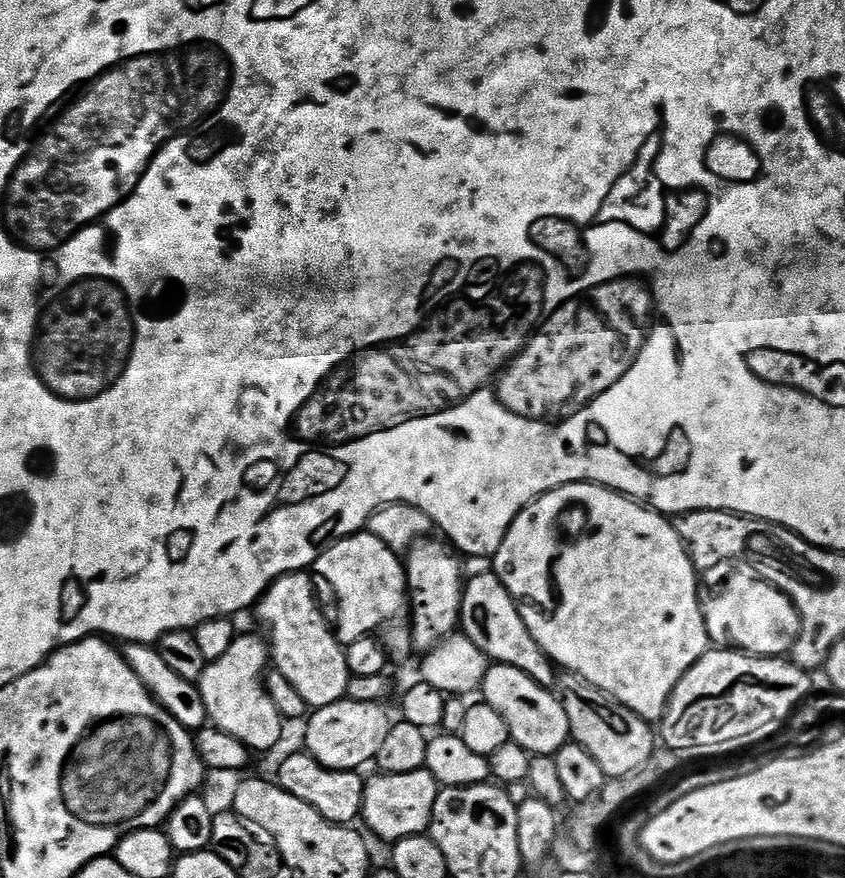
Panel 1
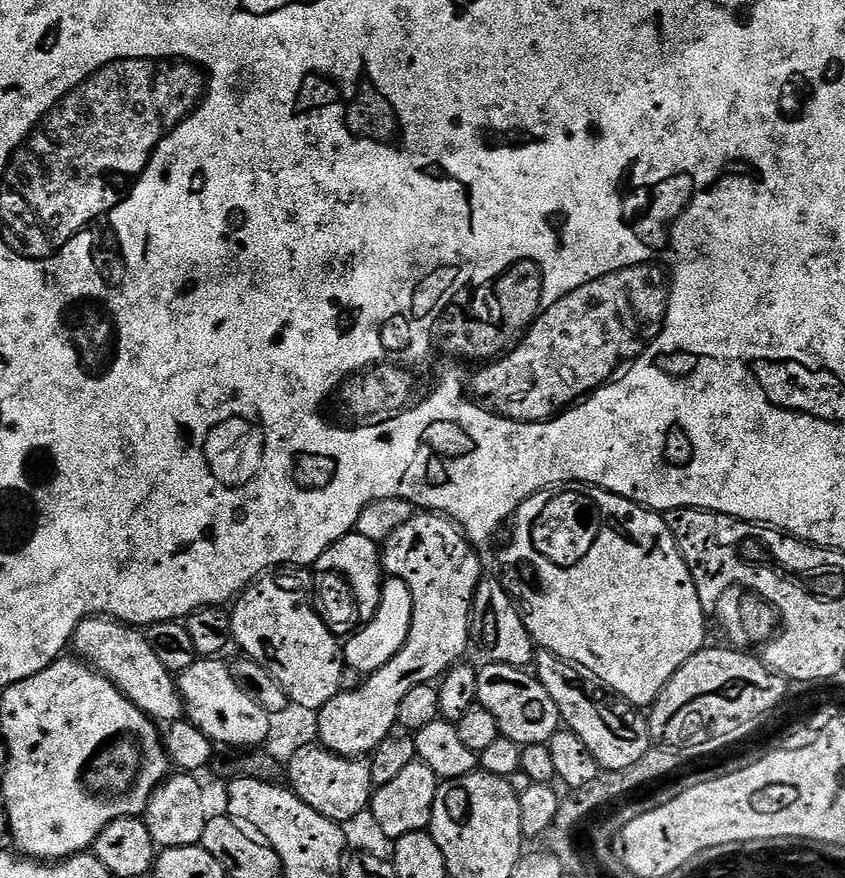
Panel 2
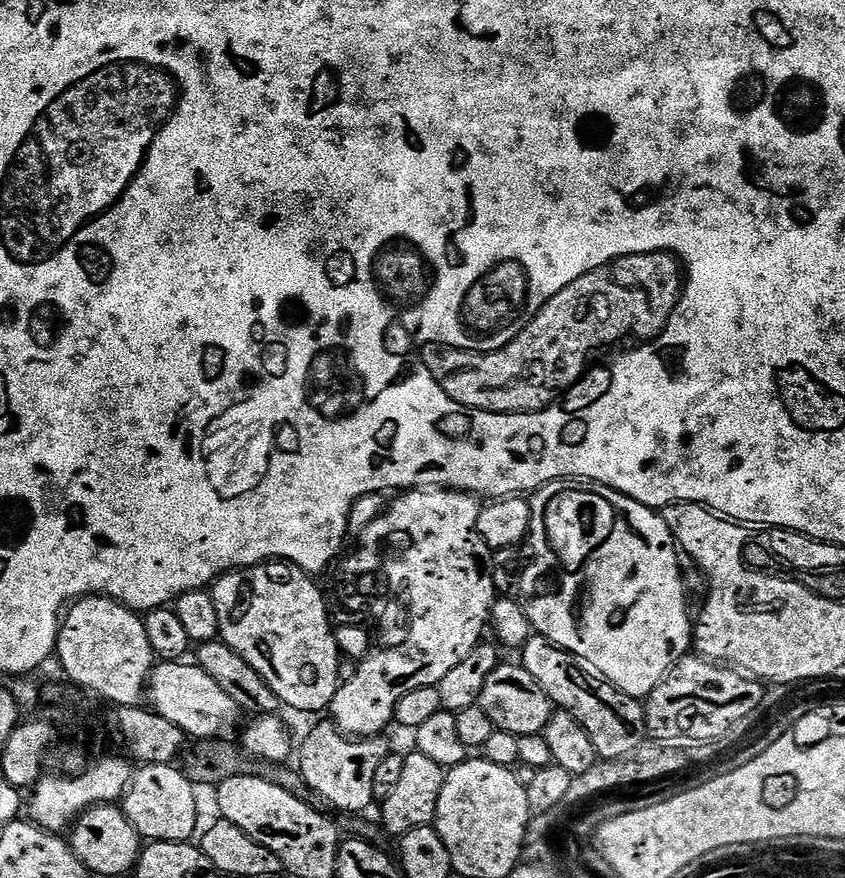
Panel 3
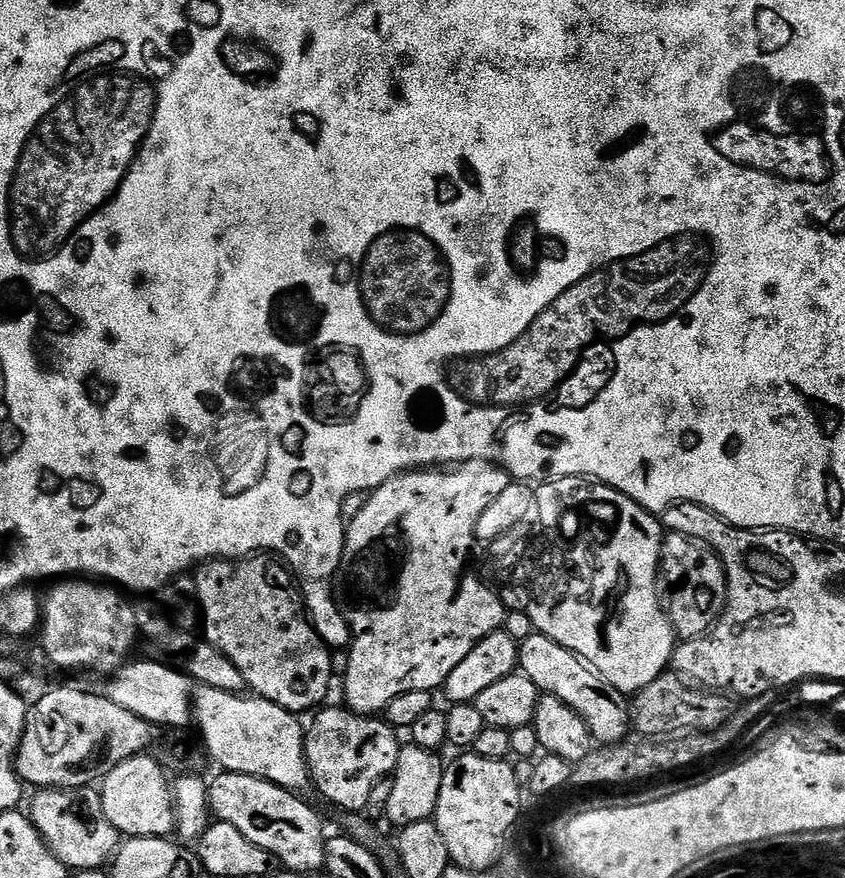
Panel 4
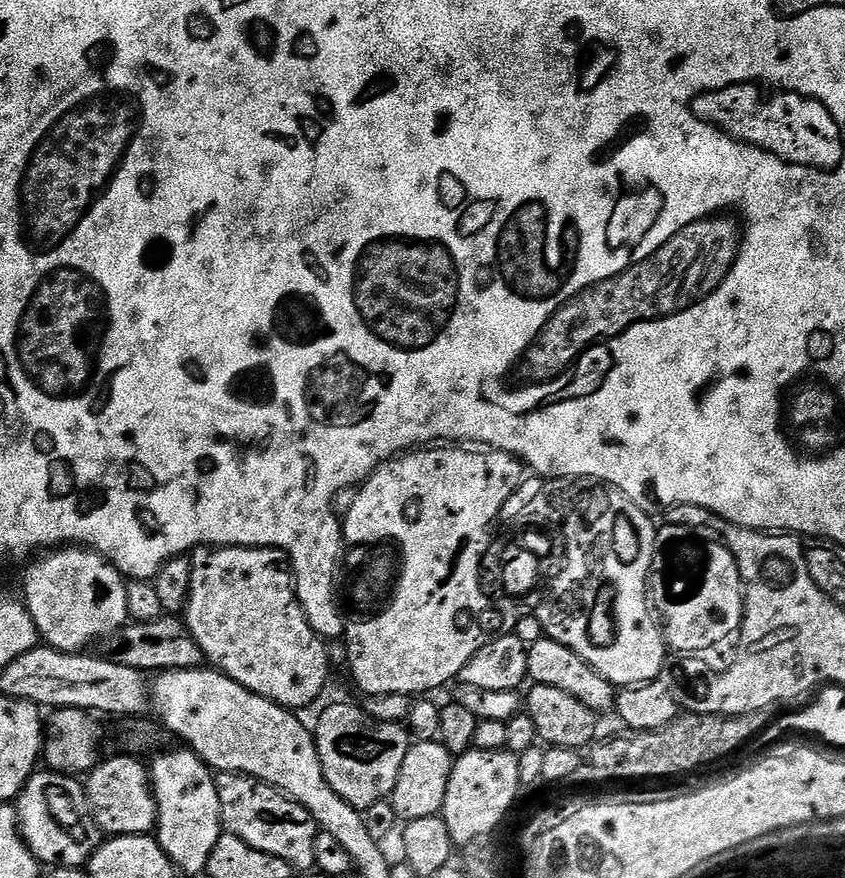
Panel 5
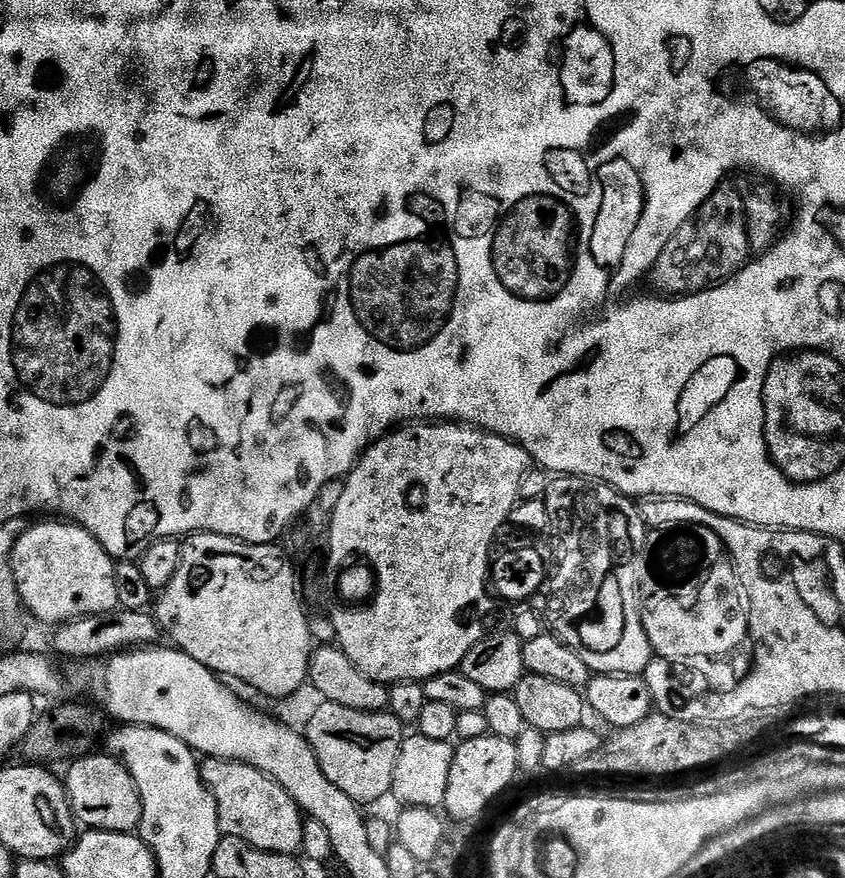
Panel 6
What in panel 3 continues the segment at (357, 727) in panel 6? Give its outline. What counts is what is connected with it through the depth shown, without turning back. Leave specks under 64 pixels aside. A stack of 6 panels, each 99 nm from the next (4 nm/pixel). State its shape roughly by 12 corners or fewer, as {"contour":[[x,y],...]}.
{"contour":[[331,722],[299,741],[302,778],[333,809],[374,804],[384,738]]}

